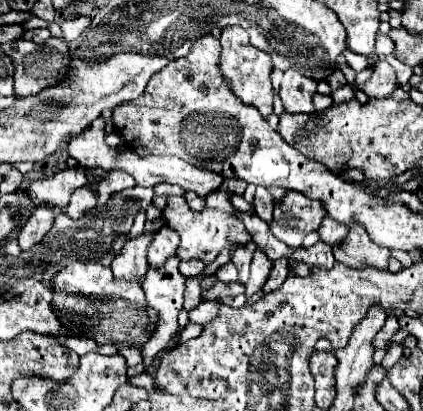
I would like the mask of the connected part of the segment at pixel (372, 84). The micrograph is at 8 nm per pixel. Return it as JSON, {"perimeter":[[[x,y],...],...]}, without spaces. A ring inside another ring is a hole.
{"perimeter":[[[379,60],[375,64],[373,76],[365,84],[353,84],[353,86],[363,90],[369,98],[389,98],[393,90],[399,88],[399,82],[391,64],[387,60]]]}

